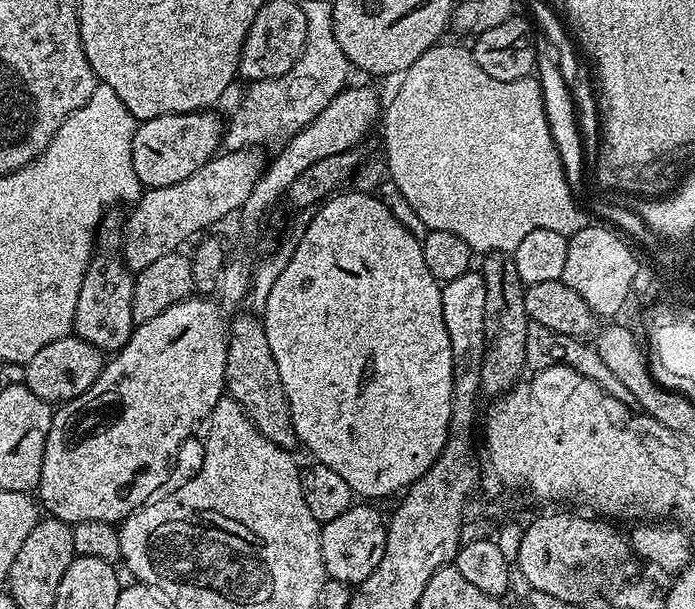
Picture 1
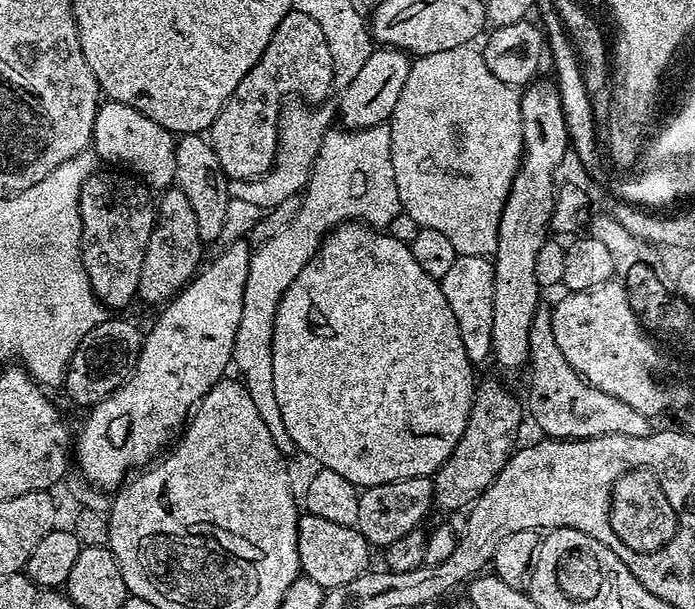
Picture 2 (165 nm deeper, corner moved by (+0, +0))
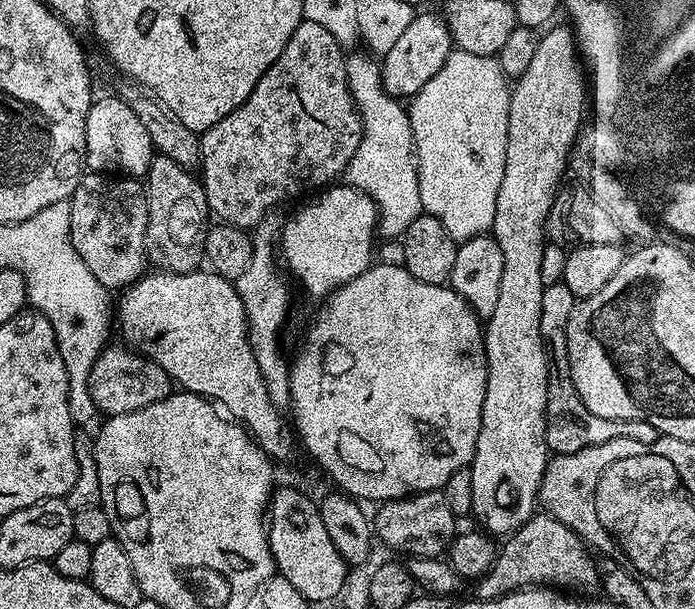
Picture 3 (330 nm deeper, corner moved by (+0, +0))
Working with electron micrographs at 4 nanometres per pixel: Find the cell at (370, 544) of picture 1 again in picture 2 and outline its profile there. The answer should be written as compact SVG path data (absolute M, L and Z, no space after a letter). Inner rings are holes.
M301 515L298 526L300 570L313 582L318 582L318 586L326 590L334 586L342 586L353 578L358 578L363 572L369 571L368 552L370 552L370 545L359 528L338 526L338 522L330 522L326 518Z

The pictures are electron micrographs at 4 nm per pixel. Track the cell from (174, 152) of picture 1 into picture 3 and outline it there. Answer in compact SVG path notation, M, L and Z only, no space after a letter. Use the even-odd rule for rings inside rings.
M112 96L105 100L97 99L86 118L87 167L101 174L123 174L128 178L147 177L154 155L150 134L146 134L146 126L138 122L138 114L134 114L134 110L130 110L124 100Z

